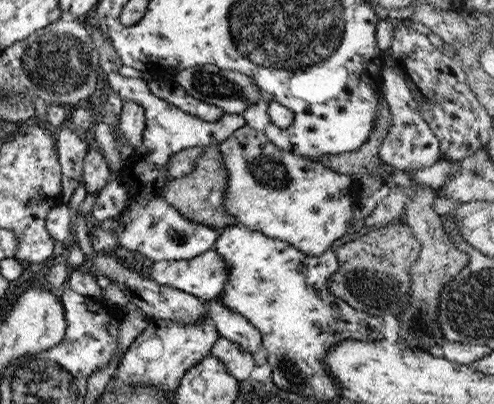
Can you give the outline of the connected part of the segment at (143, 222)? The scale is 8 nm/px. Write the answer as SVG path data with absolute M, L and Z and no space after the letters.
M160 196L150 197L142 203L134 201L122 215L120 227L116 230L119 246L136 251L141 261L149 263L160 260L191 260L213 250L219 238L216 229L182 218L182 214Z

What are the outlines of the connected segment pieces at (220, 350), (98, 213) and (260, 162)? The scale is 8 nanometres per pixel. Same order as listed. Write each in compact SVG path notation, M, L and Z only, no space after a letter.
M220 337L214 343L209 354L221 360L226 365L226 370L238 382L246 380L256 366L256 361L254 360L256 353L242 352L236 342L224 337Z
M119 180L110 181L99 192L97 202L92 208L92 218L98 221L116 218L126 208L126 202L128 202L126 186Z
M248 125L233 132L219 147L228 174L223 212L236 218L238 225L263 232L269 238L286 241L308 257L319 256L331 249L332 243L348 234L350 228L359 226L352 214L352 205L356 202L354 178L332 172L322 163L310 160L306 156L284 152L270 142L264 133Z

